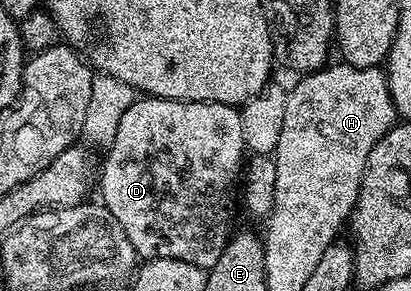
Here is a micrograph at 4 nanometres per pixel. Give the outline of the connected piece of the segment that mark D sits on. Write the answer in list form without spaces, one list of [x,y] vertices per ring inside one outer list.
[[[137,97],[132,105],[120,117],[114,137],[107,143],[109,152],[105,160],[99,163],[99,183],[101,179],[100,202],[109,210],[111,217],[123,225],[123,233],[127,233],[127,241],[135,249],[135,253],[145,261],[150,259],[174,259],[187,261],[196,267],[210,268],[219,261],[221,251],[229,241],[229,210],[233,207],[233,186],[238,186],[239,176],[243,171],[243,160],[246,158],[245,142],[243,141],[243,125],[241,112],[236,106],[227,103],[180,103],[174,99],[155,99],[152,97]]]

